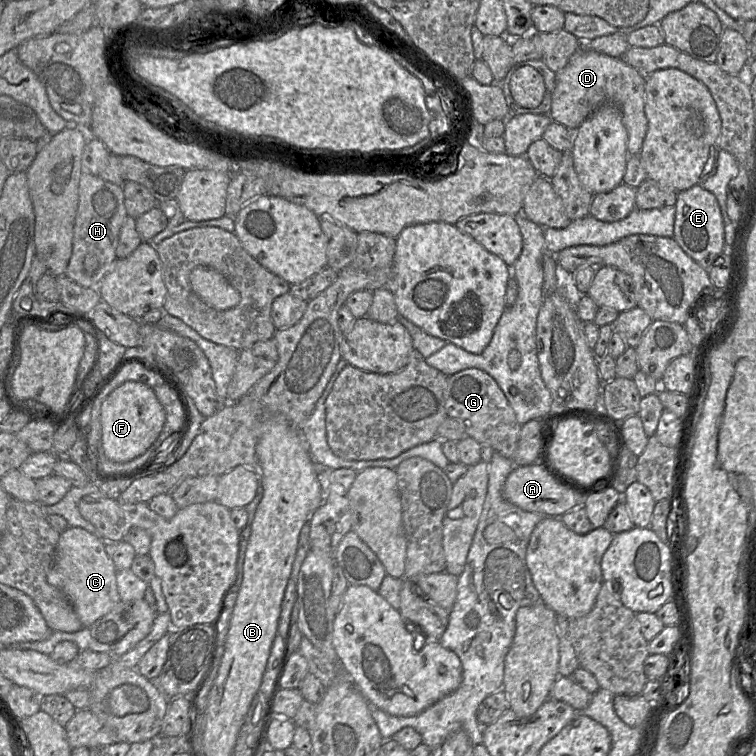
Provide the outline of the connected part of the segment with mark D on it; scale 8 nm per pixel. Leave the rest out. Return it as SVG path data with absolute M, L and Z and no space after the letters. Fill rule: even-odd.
M580 46L566 66L555 73L555 88L551 97L549 115L570 131L579 126L599 107L617 105L628 135L629 156L639 156L646 135L648 121L644 112L645 79L636 69L614 58Z

